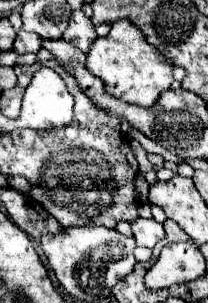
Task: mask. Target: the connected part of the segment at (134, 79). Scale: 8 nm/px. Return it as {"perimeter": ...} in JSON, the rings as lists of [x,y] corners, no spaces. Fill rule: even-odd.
{"perimeter":[[[114,21],[110,33],[94,41],[86,57],[86,69],[106,83],[110,95],[140,107],[154,105],[160,93],[170,89],[172,83],[172,65],[144,41],[144,33],[140,33],[132,21]]]}

